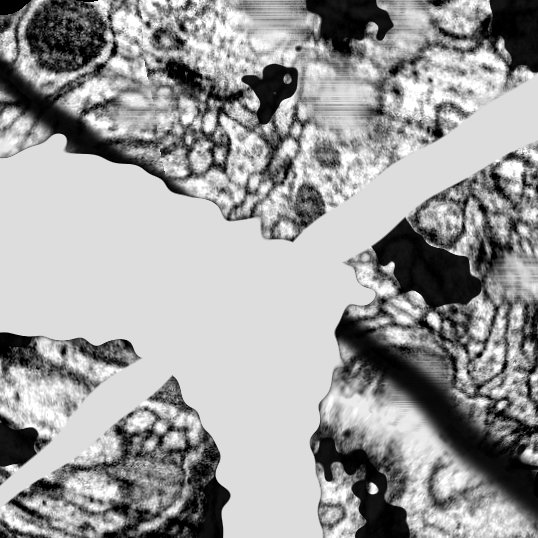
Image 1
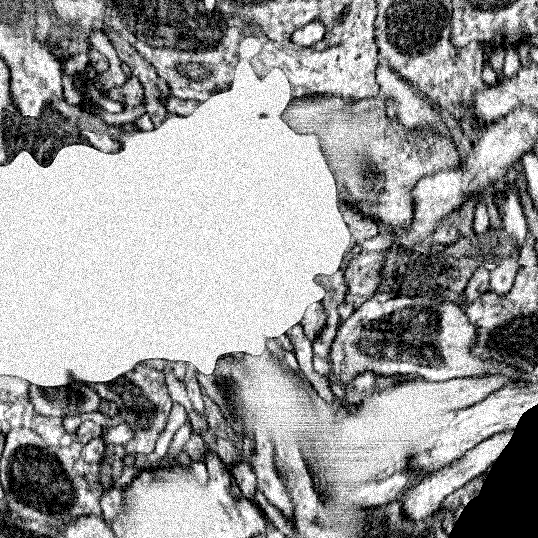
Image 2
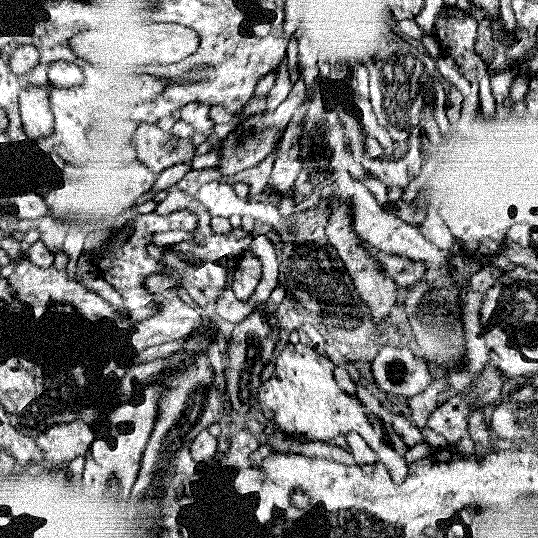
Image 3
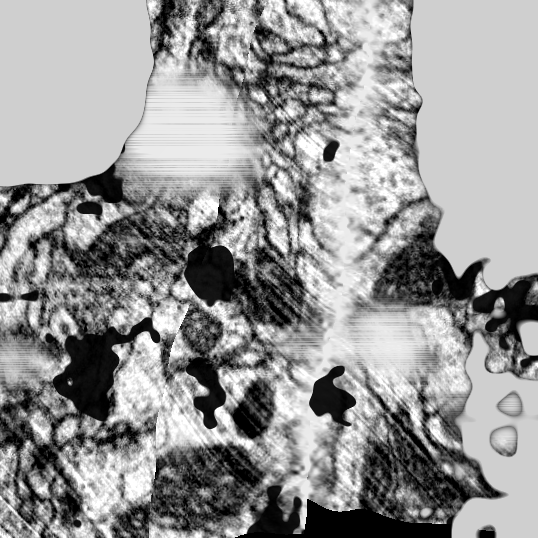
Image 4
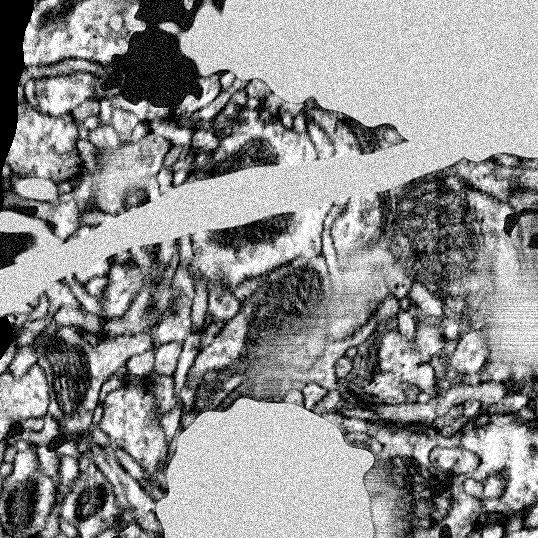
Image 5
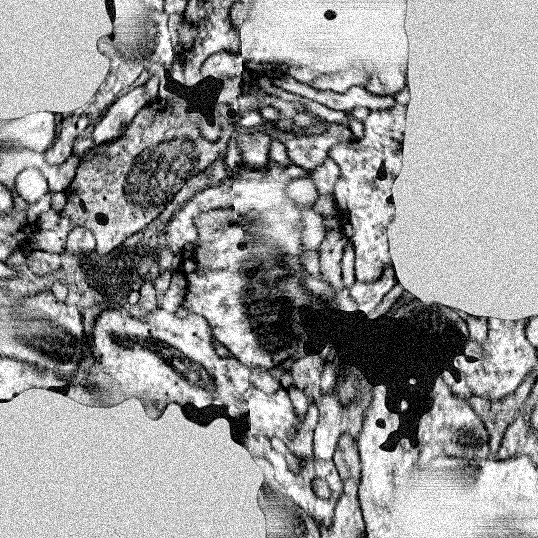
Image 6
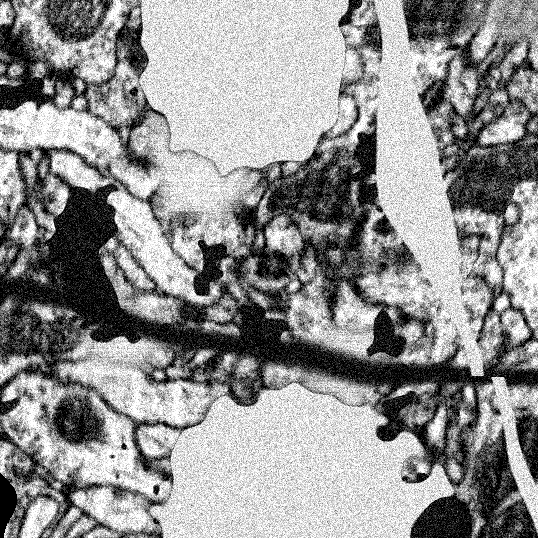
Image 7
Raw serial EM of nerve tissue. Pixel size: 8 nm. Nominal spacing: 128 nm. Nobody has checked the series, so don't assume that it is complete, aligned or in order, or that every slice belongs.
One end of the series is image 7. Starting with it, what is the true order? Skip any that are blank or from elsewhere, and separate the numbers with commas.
7, 2, 1, 6, 4, 3, 5

